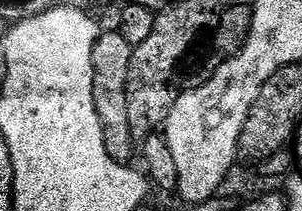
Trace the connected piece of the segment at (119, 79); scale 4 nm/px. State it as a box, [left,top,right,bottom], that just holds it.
[91,32,135,164]

